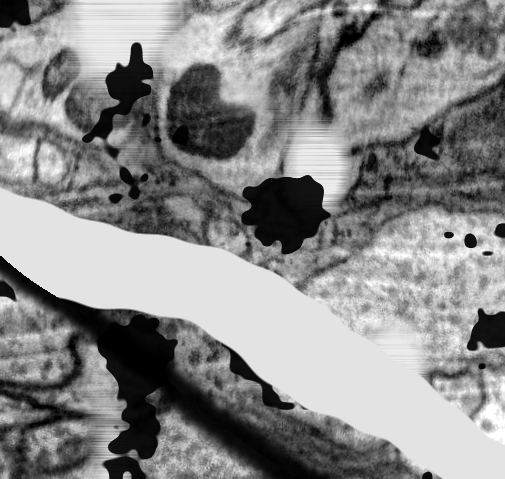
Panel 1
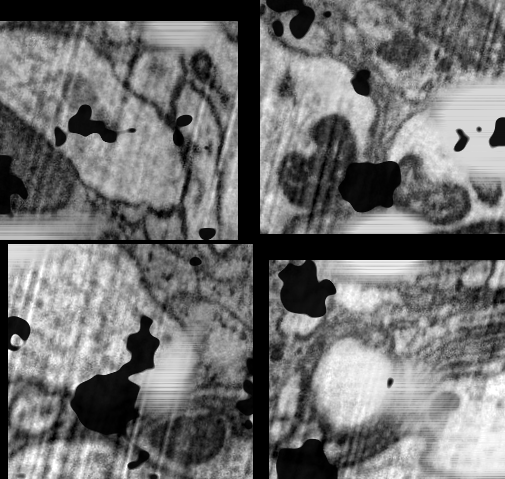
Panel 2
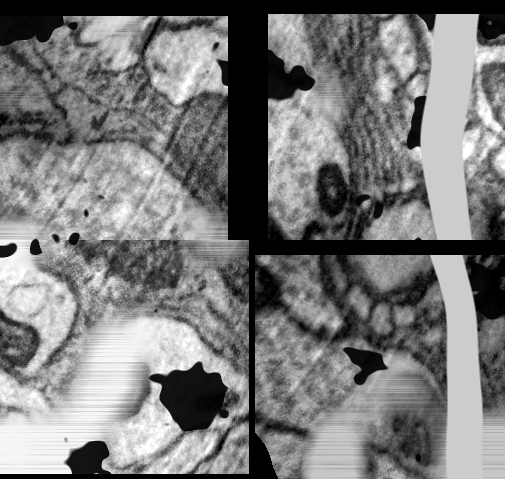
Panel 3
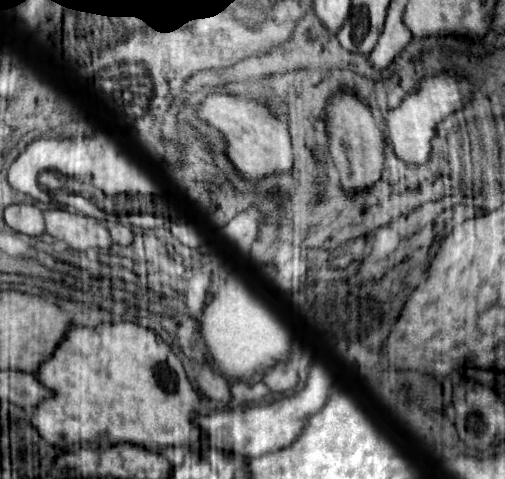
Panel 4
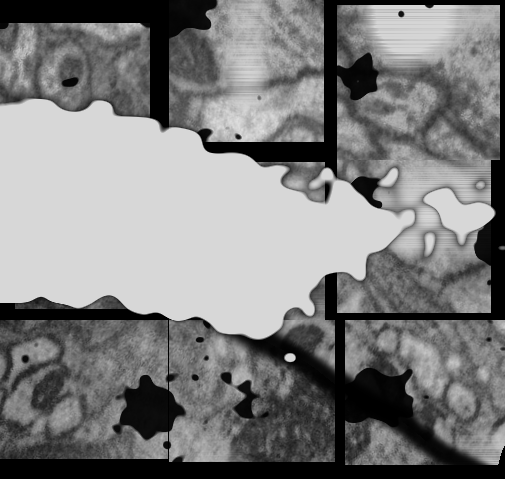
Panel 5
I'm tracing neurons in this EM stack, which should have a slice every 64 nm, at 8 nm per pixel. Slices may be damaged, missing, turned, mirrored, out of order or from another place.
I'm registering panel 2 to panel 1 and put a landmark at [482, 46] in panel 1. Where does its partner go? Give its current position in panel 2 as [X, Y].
[55, 111]

